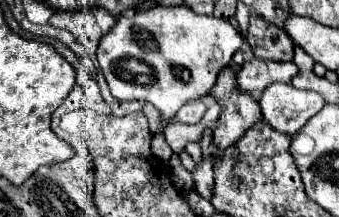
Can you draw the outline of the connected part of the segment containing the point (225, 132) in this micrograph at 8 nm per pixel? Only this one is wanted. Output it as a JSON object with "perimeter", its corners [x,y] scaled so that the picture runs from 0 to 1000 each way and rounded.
{"perimeter":[[[661,318],[655,346],[643,346],[625,438],[655,484],[655,521],[631,594],[631,659],[649,696],[684,677],[755,558],[779,558],[761,465],[696,401],[696,336],[684,318]]]}

